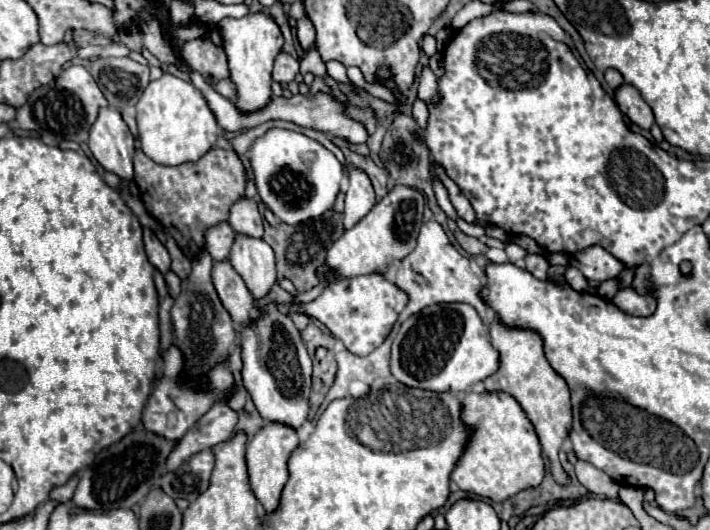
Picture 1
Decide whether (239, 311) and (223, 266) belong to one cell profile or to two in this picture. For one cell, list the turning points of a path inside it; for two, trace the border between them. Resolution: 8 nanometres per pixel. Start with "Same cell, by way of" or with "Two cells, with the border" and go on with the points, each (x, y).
Same cell, by way of (223, 293)

